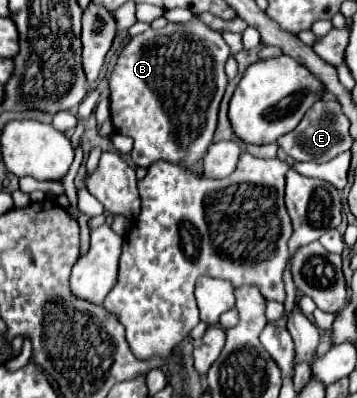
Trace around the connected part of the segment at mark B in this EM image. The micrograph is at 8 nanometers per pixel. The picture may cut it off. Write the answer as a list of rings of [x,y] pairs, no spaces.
[[[192,18],[186,24],[166,24],[162,30],[150,28],[130,38],[110,76],[110,116],[112,124],[116,122],[114,130],[134,140],[130,156],[136,166],[154,164],[156,160],[194,166],[206,154],[218,126],[218,108],[228,84],[224,74],[228,56],[230,48],[222,34],[210,30],[198,18]]]

